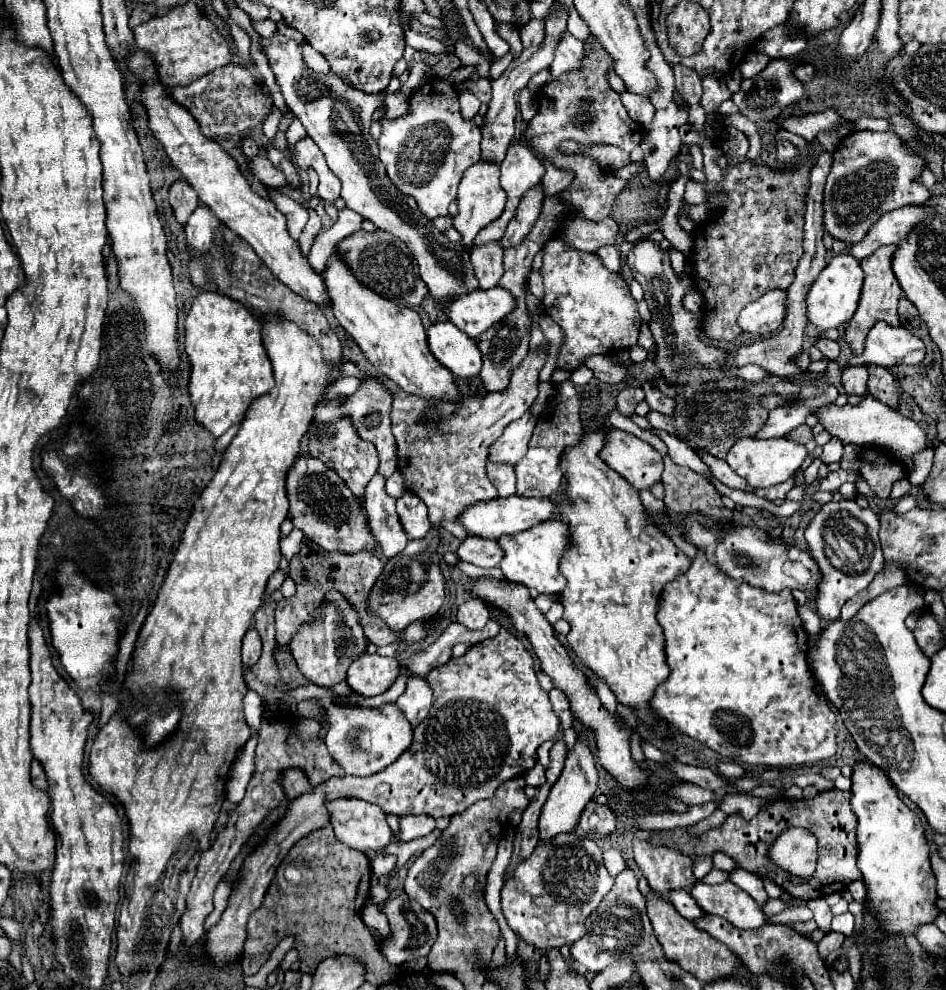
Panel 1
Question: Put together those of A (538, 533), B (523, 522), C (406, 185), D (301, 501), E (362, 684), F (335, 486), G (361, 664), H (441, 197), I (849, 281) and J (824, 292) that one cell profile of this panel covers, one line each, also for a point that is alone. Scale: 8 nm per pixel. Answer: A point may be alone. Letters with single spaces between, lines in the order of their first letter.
A
B
C H
D F
E G
I J

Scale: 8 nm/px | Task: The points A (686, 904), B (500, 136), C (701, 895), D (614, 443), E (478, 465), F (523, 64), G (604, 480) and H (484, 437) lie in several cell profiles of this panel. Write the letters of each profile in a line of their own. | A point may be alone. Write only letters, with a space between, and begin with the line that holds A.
A
B F
C
D
E H
G

